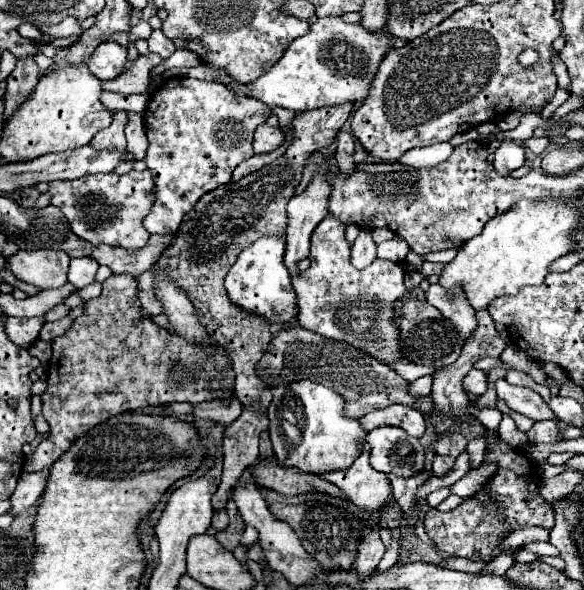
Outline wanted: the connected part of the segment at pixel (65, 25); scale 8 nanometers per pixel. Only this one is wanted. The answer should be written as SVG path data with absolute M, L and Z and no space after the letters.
M67 16L61 22L49 24L49 26L39 26L39 24L35 24L35 26L41 34L49 34L51 38L73 38L73 36L79 38L85 32L81 22L75 16Z

